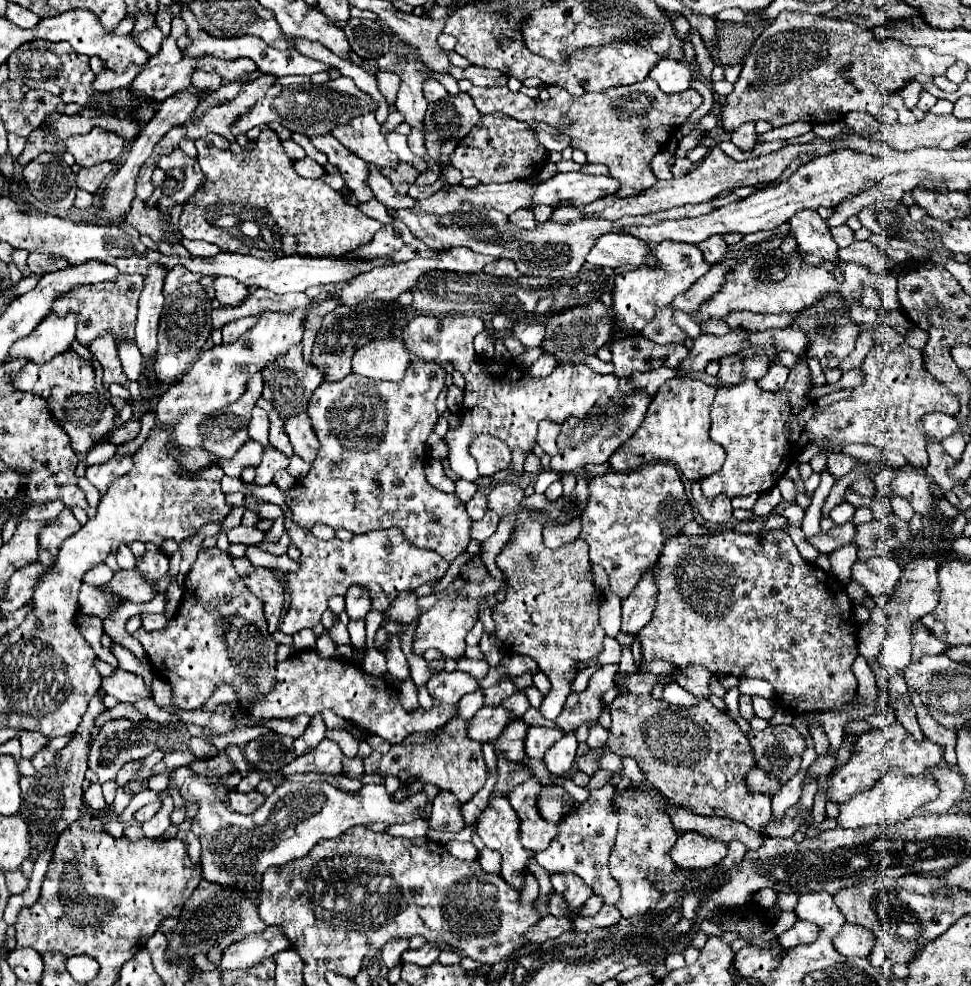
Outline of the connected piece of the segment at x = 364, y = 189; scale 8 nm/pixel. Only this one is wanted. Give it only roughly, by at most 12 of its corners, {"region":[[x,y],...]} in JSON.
{"region":[[331,134],[311,136],[359,202],[373,198],[367,164]]}

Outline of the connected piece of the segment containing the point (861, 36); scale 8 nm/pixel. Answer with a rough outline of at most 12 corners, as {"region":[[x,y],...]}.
{"region":[[785,10],[753,42],[719,112],[837,122],[953,56]]}

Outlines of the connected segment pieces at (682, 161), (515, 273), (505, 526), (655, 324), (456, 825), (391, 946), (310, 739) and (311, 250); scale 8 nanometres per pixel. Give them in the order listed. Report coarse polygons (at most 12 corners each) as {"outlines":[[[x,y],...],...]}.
{"outlines":[[[671,158],[669,166],[675,178],[691,170],[691,160]],[[495,260],[485,266],[485,274],[519,278],[521,272],[511,260]],[[517,516],[503,517],[496,531],[481,544],[481,558],[500,581],[504,574],[495,557],[509,540]],[[673,304],[655,310],[639,334],[657,344],[685,342],[687,334],[673,322]],[[441,790],[433,800],[429,826],[461,832],[463,824],[453,794]],[[387,942],[381,956],[387,968],[401,966],[409,942]],[[321,716],[311,726],[293,742],[295,756],[311,752],[325,738]],[[277,132],[233,154],[195,140],[205,178],[181,234],[223,252],[329,258],[383,226],[293,170]]]}

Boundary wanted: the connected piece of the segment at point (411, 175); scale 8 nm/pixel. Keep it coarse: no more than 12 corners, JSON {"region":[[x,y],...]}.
{"region":[[413,164],[381,170],[395,190],[407,194],[421,174]]}

